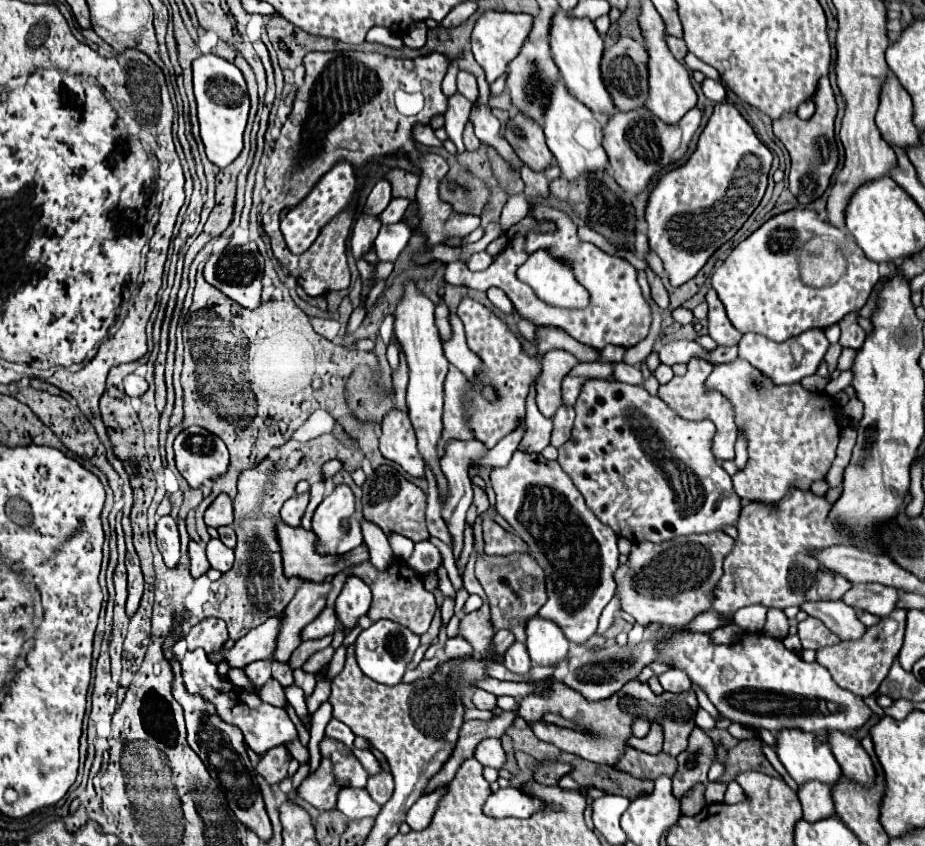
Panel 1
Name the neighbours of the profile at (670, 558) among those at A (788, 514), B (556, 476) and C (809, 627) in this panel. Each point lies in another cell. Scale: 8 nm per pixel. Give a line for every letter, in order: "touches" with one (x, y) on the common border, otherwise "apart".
A: touches (722, 573)
B: touches (615, 579)
C: apart

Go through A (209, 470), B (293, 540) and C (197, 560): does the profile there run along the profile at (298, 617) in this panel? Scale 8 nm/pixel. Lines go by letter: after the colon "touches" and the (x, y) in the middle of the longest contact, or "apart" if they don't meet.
A: apart
B: touches (312, 580)
C: apart

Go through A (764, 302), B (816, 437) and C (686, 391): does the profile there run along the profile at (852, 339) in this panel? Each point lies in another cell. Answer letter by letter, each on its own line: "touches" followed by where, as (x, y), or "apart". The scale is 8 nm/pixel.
A: touches (846, 314)
B: apart
C: apart

